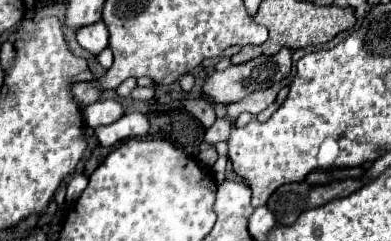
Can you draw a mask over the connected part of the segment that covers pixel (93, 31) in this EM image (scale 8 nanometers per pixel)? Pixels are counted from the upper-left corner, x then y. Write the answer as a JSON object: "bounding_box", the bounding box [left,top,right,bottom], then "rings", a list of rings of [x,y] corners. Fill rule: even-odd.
{"bounding_box":[77,21,109,55],"rings":[[[97,21],[95,25],[81,27],[77,31],[77,41],[83,49],[87,49],[93,55],[99,55],[109,45],[109,33],[103,21]]]}

